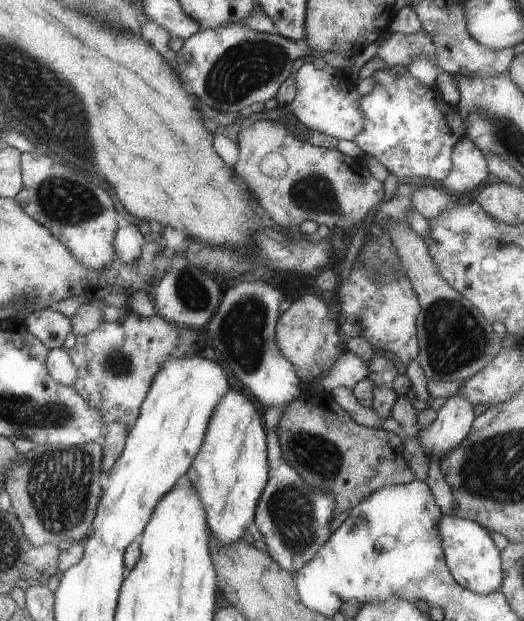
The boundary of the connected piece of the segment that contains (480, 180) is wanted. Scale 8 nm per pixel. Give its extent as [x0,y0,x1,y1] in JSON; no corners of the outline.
[431,137,489,195]

